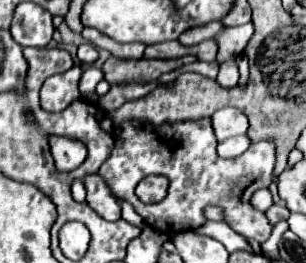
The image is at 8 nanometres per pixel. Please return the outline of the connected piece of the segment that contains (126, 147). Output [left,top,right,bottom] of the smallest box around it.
[100,119,276,243]

